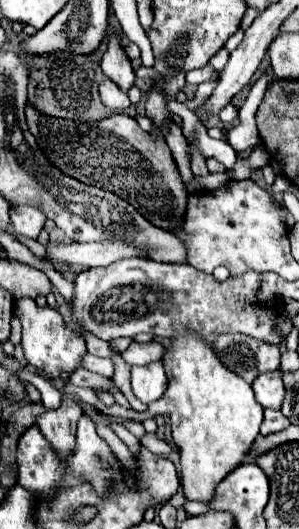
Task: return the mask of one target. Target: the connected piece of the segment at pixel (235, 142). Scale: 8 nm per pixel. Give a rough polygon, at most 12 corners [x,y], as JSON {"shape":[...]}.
{"shape":[[265,72],[239,108],[229,144],[243,152],[259,144],[255,112],[271,76]]}

